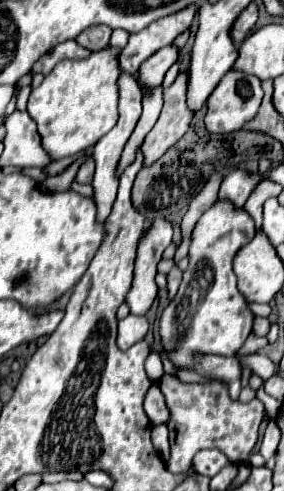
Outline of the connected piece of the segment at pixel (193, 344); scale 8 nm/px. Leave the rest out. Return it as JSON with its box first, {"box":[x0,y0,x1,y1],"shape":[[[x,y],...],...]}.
{"box":[159,200,255,368],"shape":[[[217,200],[195,224],[189,246],[189,268],[183,272],[179,292],[165,308],[159,322],[163,348],[169,352],[173,366],[191,368],[195,352],[233,356],[247,340],[253,314],[247,308],[247,300],[237,290],[233,256],[255,236],[255,230],[249,212],[237,208],[231,200]]]}

